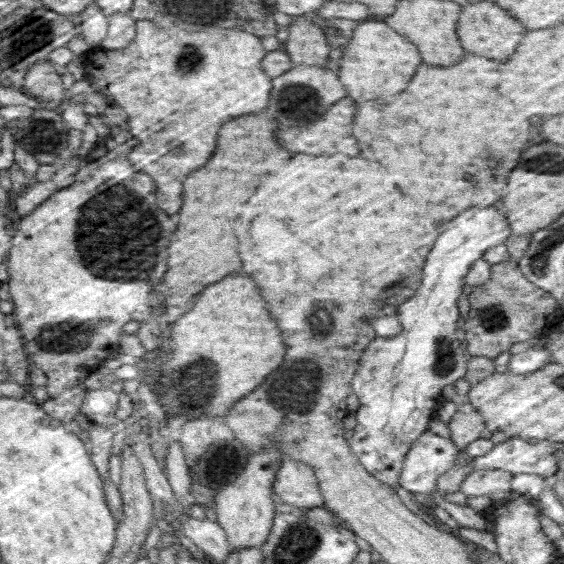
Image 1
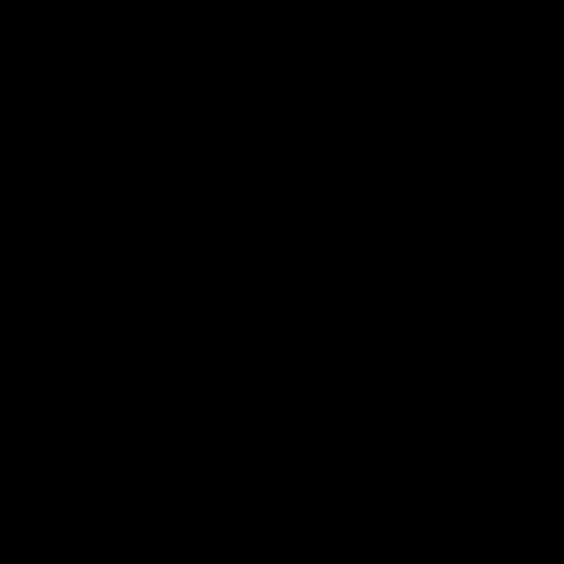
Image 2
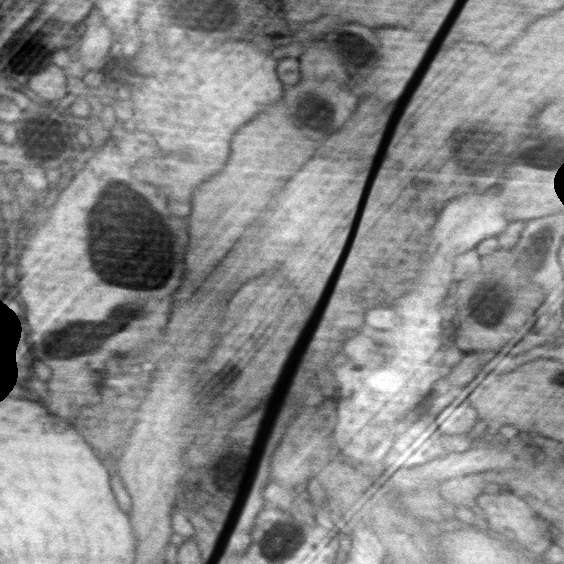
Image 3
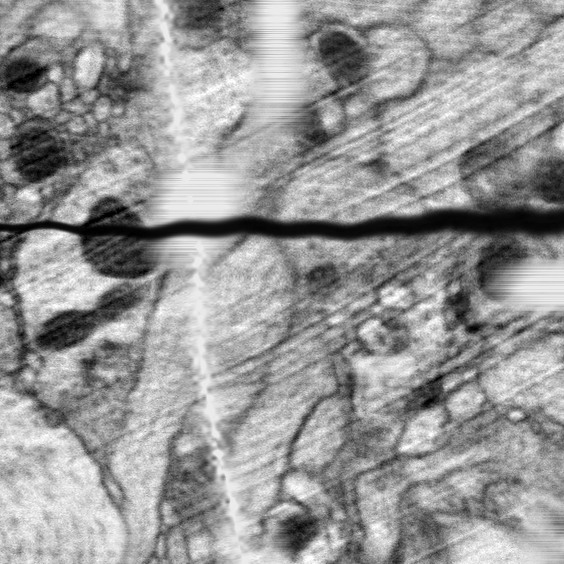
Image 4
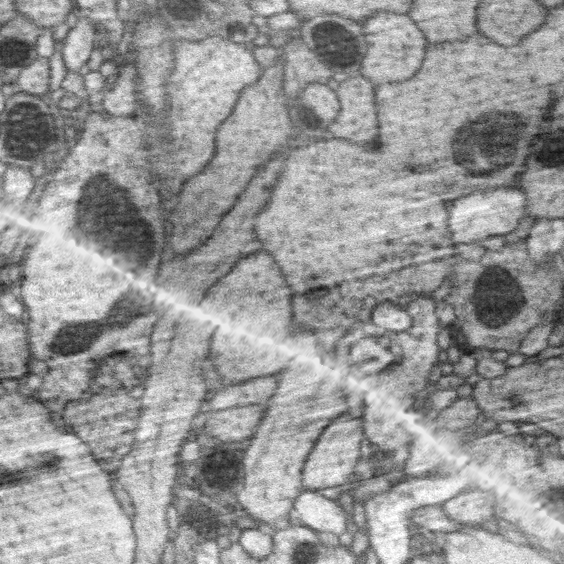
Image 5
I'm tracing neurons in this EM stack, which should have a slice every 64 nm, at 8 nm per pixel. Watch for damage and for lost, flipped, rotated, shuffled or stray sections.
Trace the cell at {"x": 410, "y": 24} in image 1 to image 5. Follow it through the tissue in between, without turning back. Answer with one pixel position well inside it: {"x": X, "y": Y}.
{"x": 446, "y": 10}

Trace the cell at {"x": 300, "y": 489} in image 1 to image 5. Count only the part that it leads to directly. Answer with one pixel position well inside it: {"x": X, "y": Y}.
{"x": 342, "y": 445}

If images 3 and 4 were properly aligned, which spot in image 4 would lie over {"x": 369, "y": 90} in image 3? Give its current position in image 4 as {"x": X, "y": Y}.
{"x": 354, "y": 92}

